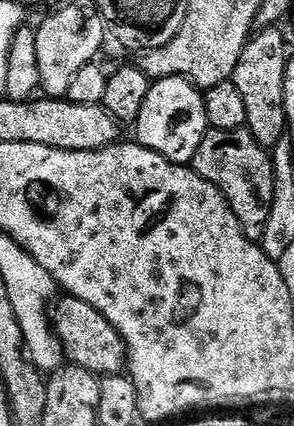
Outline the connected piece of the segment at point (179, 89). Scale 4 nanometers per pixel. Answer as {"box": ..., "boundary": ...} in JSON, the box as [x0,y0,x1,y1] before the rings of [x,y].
{"box":[133,75,208,166],"boundary":[[[182,75],[168,76],[151,81],[150,91],[144,99],[144,108],[133,123],[138,145],[164,156],[178,166],[190,166],[204,140],[208,124],[208,112],[204,108],[204,94]]]}

